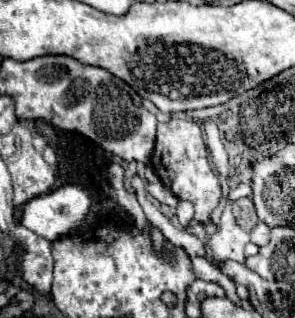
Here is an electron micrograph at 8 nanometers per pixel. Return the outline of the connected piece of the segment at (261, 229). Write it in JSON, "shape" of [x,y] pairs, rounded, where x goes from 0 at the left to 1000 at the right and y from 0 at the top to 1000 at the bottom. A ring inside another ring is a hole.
{"shape":[[[875,698],[868,717],[847,730],[847,748],[868,774],[902,774],[908,748],[915,748],[915,717],[895,698]]]}

